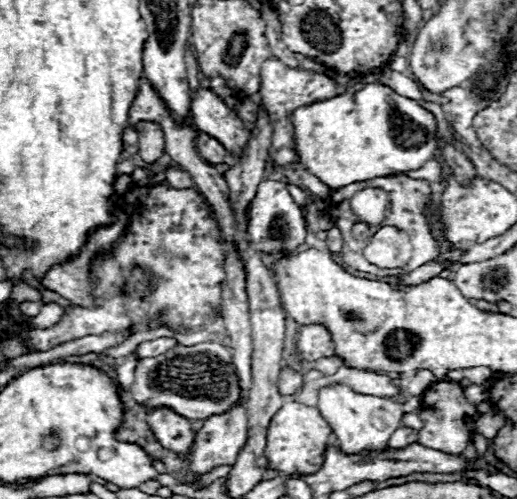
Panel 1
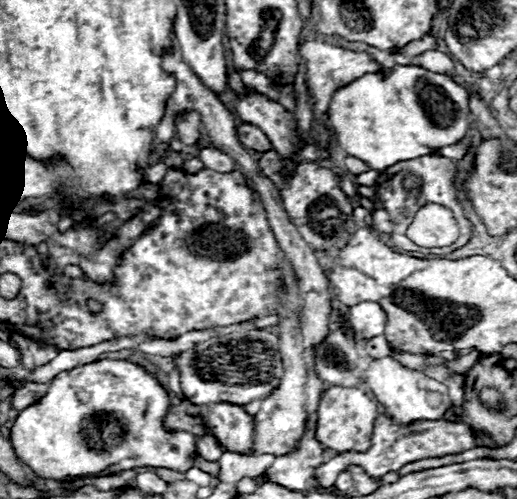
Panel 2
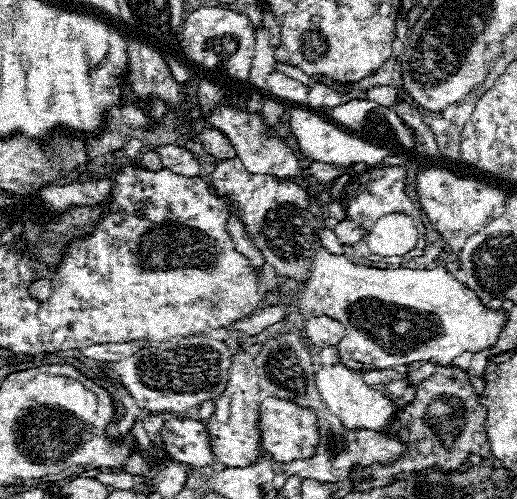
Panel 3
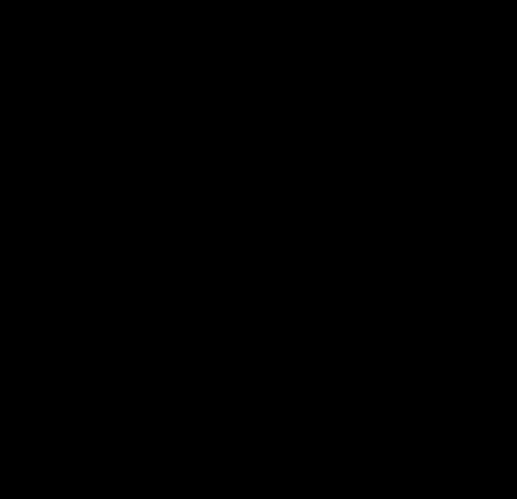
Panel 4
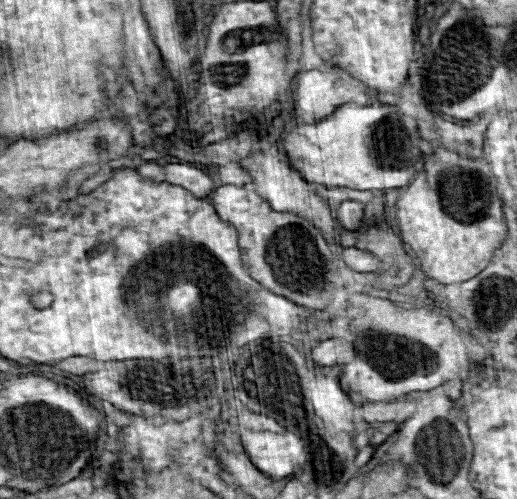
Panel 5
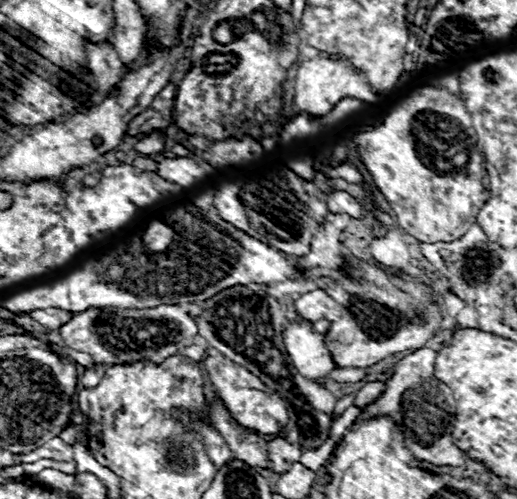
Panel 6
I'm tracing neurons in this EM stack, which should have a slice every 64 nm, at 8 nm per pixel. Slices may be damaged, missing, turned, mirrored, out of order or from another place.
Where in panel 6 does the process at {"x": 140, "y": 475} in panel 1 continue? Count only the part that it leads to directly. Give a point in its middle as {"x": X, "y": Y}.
{"x": 14, "y": 395}

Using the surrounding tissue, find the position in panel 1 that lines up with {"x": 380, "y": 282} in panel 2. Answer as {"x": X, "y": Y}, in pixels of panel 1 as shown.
{"x": 333, "y": 302}

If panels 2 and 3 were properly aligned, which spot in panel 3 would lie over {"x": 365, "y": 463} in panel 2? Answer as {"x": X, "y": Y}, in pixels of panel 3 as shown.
{"x": 313, "y": 475}

